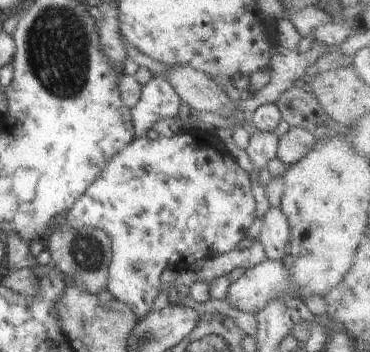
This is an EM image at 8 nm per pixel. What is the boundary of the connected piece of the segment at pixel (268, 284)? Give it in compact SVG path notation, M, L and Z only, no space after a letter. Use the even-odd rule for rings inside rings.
M264 260L261 264L247 268L245 273L228 287L227 301L239 312L256 315L273 297L285 293L298 298L296 291L290 286L292 278L284 267L283 261Z

